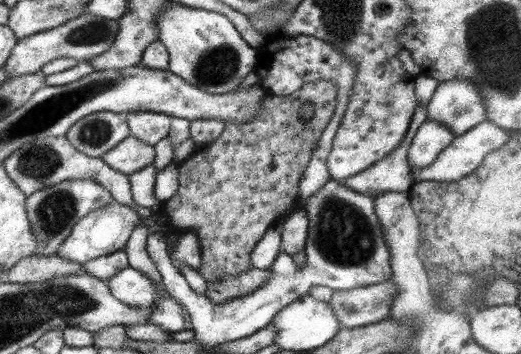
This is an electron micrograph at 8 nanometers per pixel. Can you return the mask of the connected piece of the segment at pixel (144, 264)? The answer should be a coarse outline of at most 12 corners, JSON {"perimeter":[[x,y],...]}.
{"perimeter":[[142,222],[134,226],[123,250],[127,266],[146,275],[163,298],[154,262],[146,252],[149,232]]}

